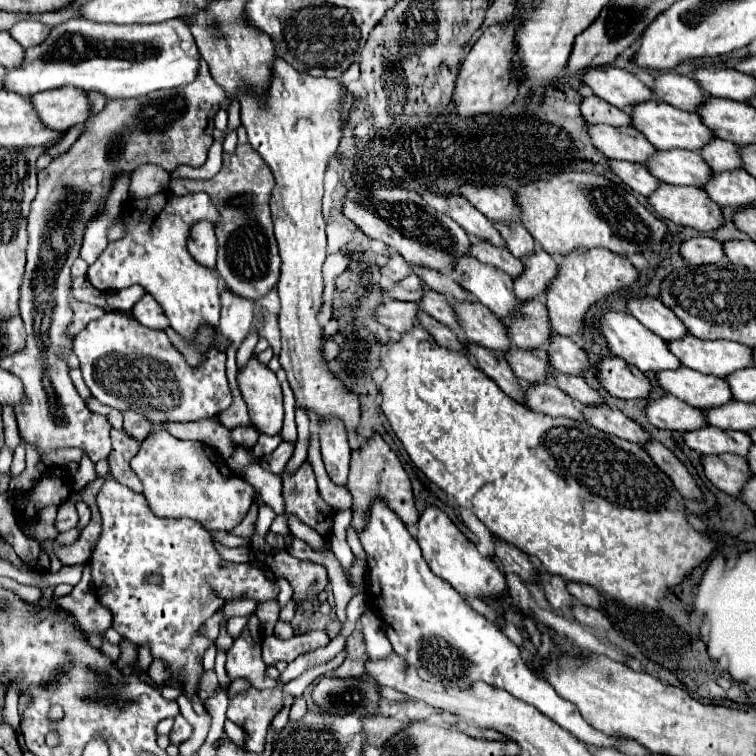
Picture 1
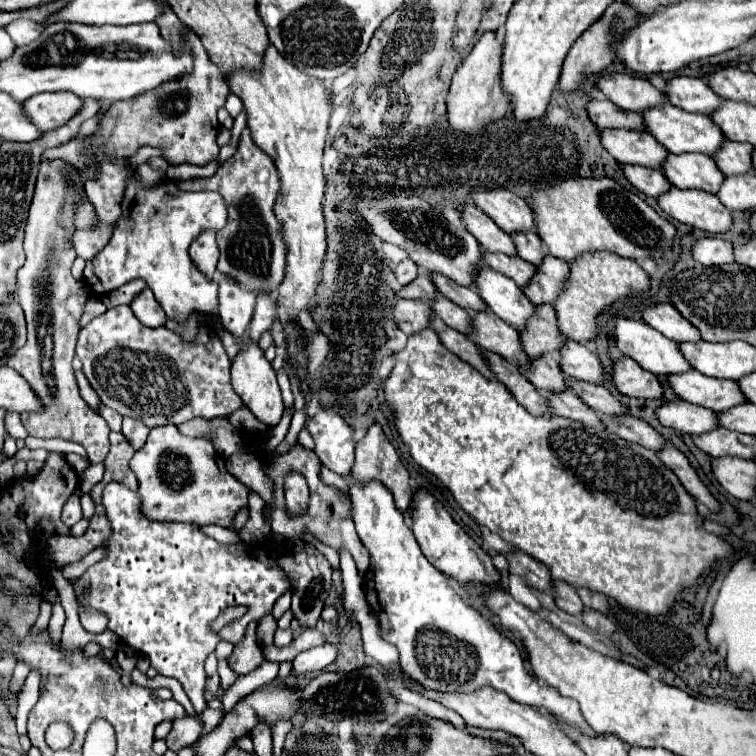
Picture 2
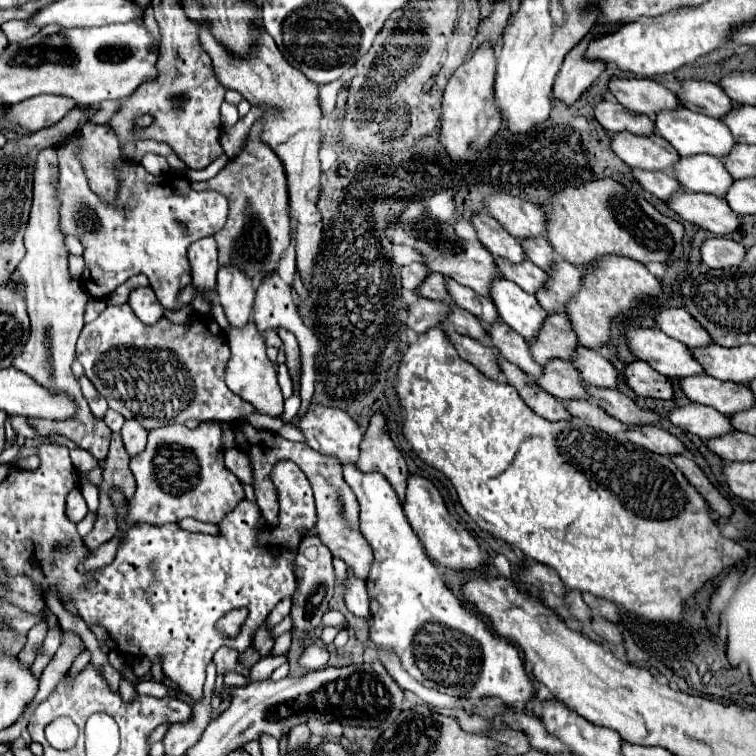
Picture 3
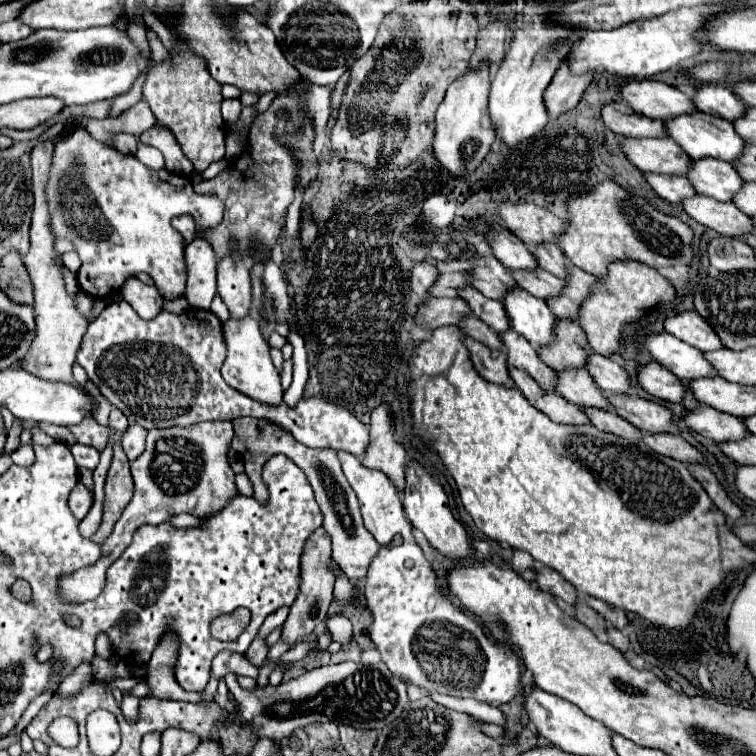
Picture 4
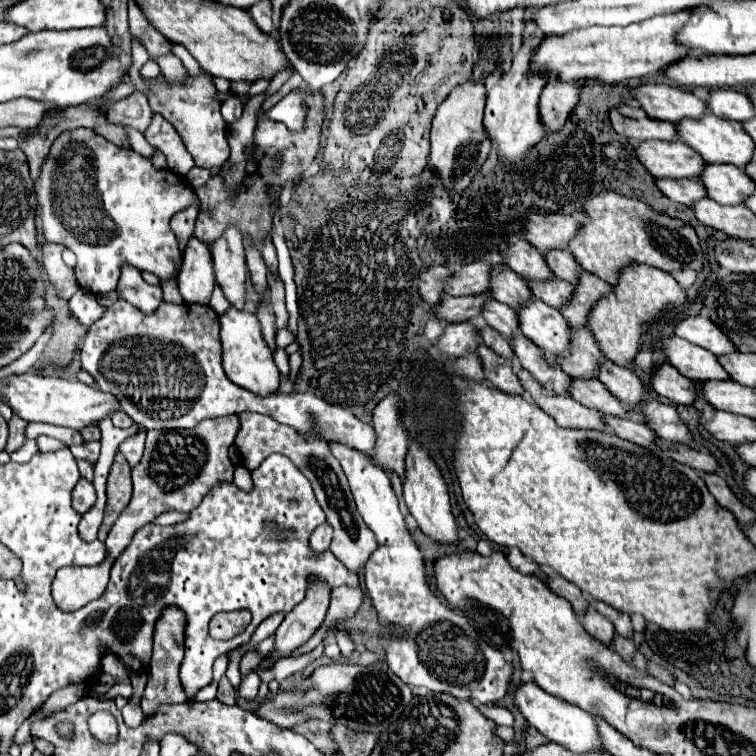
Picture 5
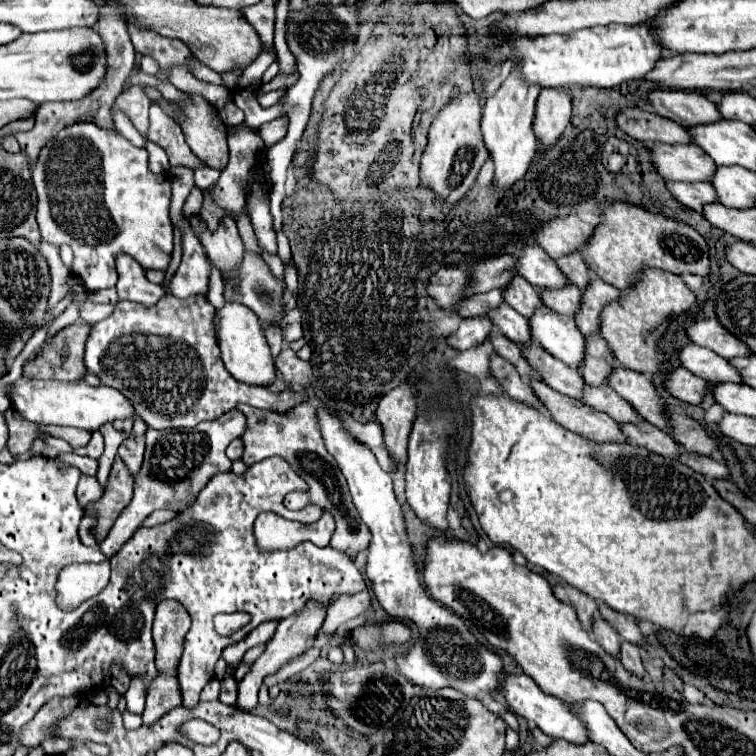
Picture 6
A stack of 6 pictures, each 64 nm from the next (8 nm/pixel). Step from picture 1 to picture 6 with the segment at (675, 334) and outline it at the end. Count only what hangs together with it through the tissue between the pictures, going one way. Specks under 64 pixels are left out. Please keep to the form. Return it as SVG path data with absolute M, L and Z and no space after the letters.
M698 320L688 330L688 336L694 344L704 346L720 354L722 358L736 358L736 356L752 356L748 344L736 338L732 332L722 328L718 320Z

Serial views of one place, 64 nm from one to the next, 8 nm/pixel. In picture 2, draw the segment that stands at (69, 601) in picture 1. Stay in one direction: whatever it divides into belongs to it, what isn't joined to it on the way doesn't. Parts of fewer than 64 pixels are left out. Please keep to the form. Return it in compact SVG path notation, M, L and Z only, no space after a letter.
M80 606L78 610L80 610L80 622L82 622L82 626L84 626L88 632L92 632L92 634L102 634L102 632L106 630L108 620L106 620L104 614L92 612L92 610L82 608L82 606Z

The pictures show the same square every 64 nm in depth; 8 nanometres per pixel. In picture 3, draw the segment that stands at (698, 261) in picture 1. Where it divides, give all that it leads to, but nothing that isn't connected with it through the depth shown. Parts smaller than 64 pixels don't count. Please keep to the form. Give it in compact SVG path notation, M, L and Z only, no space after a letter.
M712 236L702 244L702 260L710 268L742 266L746 262L746 248L732 238Z

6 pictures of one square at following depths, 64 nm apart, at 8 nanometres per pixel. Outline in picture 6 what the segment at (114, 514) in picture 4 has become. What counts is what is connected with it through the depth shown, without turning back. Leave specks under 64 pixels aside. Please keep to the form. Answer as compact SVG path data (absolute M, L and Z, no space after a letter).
M117 457L110 470L106 492L102 494L100 500L90 502L86 506L86 510L92 510L96 514L96 526L94 526L96 542L102 542L108 536L120 512L130 504L132 488L134 488L134 478L124 468L122 459Z

